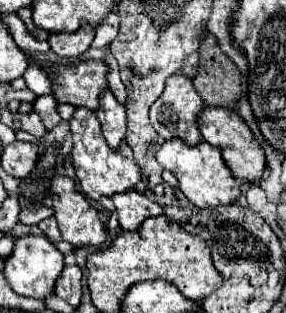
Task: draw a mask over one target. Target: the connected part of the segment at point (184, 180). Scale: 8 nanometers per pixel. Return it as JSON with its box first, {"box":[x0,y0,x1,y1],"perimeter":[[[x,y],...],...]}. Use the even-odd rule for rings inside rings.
{"box":[156,138,240,210],"perimeter":[[[174,138],[162,144],[162,148],[156,154],[156,160],[178,178],[178,188],[192,204],[196,204],[202,210],[218,208],[222,204],[232,204],[240,196],[240,182],[232,176],[230,168],[222,160],[220,148],[216,146],[210,146],[206,142],[200,142],[196,146],[186,146],[184,140]]]}

